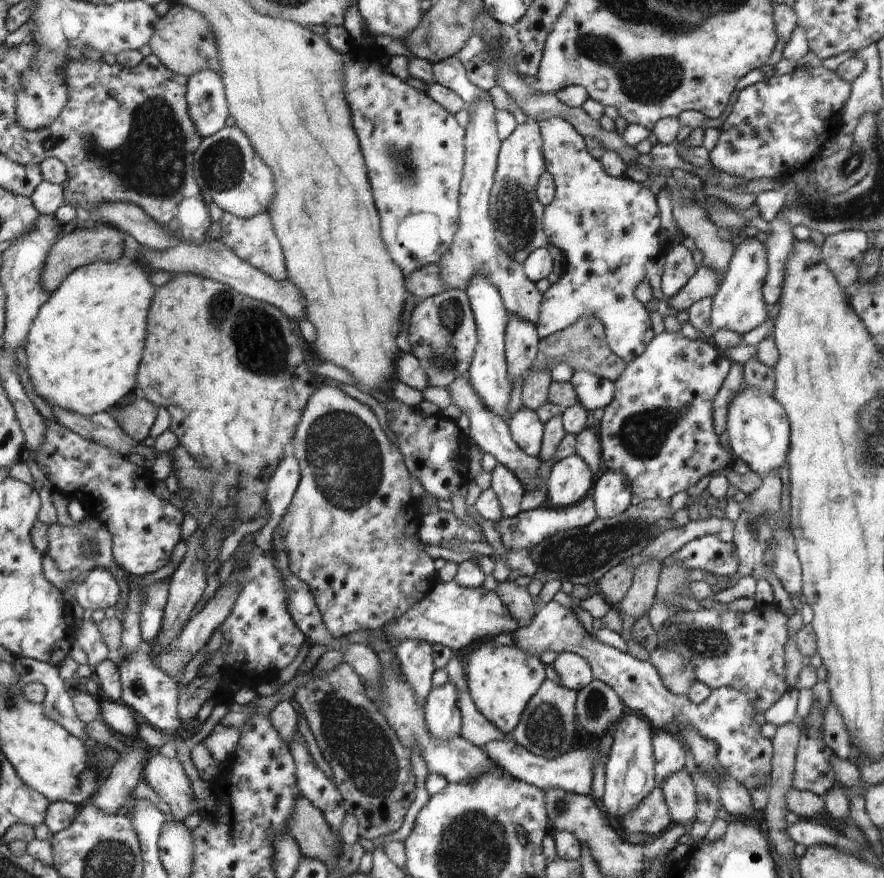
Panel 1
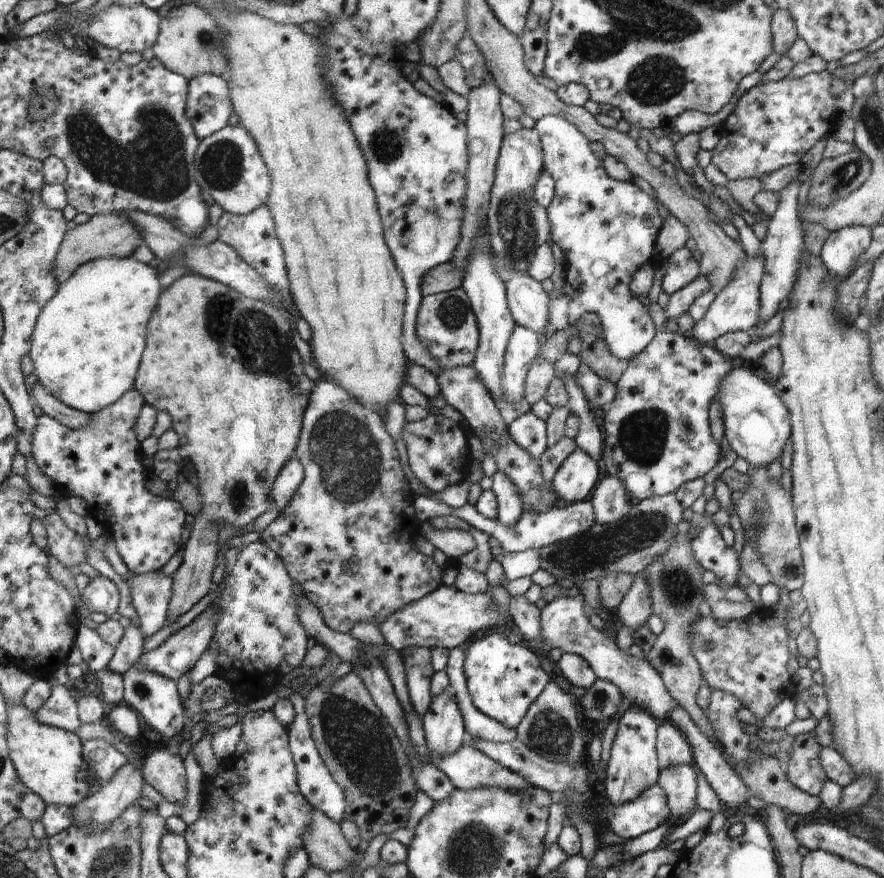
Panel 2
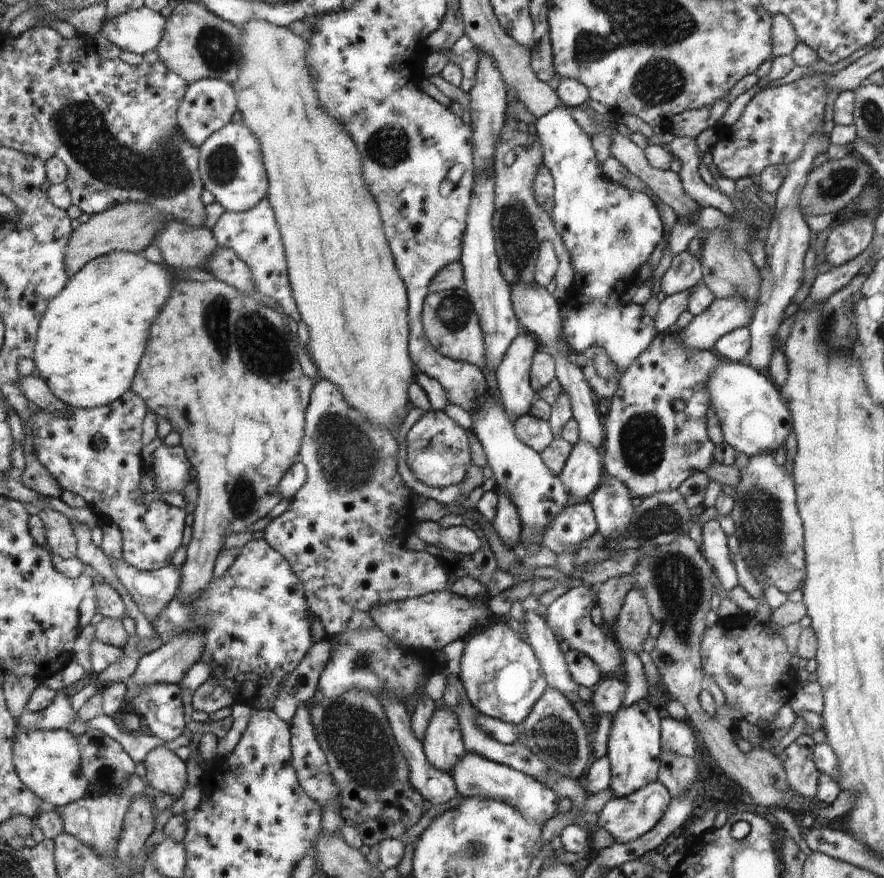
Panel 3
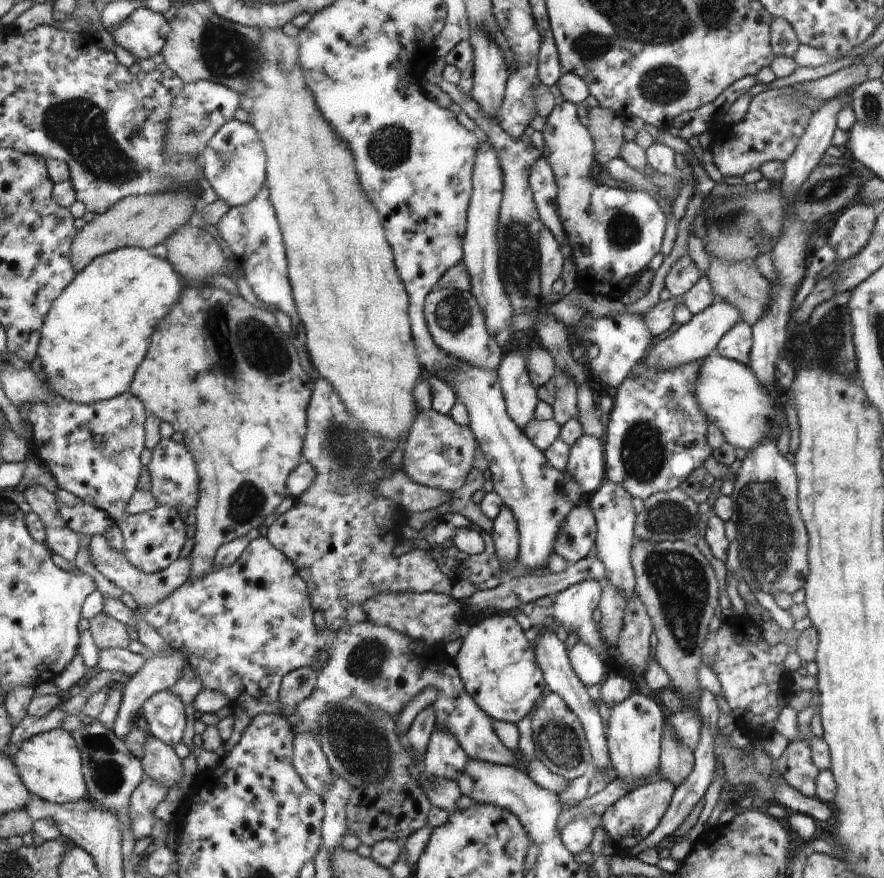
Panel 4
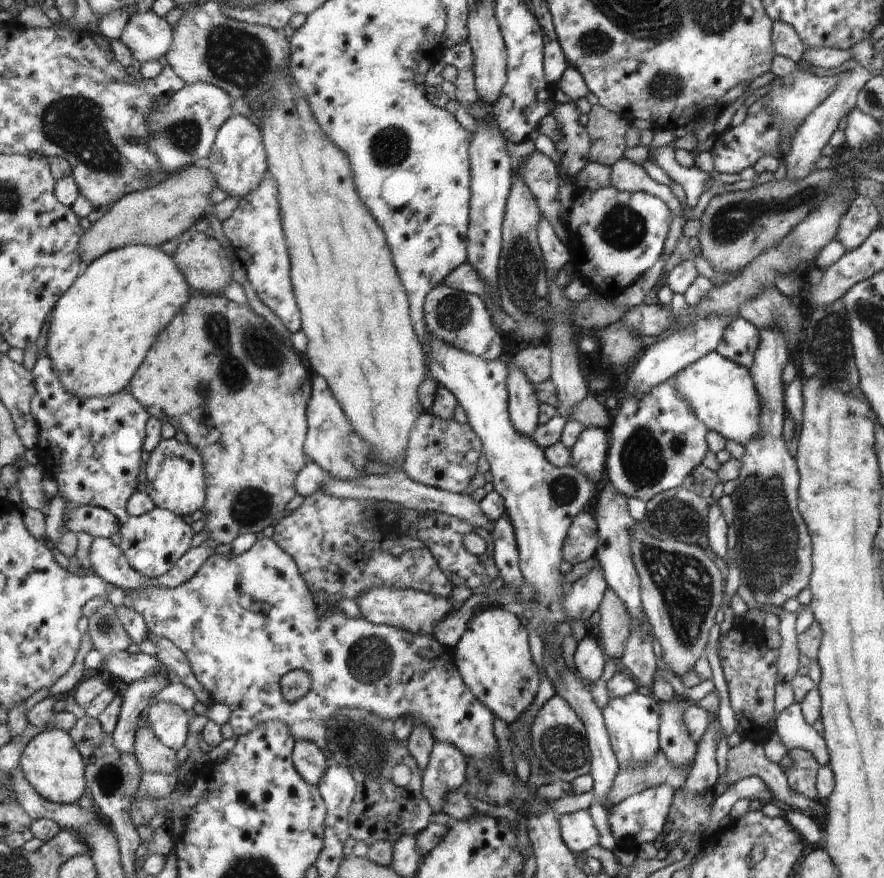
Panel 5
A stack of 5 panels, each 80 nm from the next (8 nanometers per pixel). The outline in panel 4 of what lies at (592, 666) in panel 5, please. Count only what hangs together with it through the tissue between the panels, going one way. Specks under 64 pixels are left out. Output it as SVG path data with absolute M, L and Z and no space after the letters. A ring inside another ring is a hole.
M576 643L567 655L576 676L586 688L600 684L608 667L594 649L587 644Z

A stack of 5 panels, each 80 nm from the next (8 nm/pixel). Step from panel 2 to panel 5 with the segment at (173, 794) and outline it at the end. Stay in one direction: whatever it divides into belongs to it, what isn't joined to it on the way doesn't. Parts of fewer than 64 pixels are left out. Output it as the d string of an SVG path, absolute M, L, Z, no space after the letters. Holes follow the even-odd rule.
M152 727L139 728L135 753L146 772L170 774L178 768L176 752L155 735Z

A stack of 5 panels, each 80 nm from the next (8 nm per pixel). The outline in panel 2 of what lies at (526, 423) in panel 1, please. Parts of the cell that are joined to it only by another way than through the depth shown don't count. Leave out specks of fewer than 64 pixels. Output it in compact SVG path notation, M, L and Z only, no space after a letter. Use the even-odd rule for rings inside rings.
M528 410L507 426L509 436L516 445L526 449L532 457L538 458L550 447L547 440L547 424Z

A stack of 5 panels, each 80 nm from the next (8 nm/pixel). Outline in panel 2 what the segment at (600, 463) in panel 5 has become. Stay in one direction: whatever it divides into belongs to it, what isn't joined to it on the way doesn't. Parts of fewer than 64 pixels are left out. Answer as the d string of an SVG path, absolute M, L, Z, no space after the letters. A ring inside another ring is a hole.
M579 447L564 460L551 484L560 500L576 503L587 500L598 486L599 467L584 449Z

